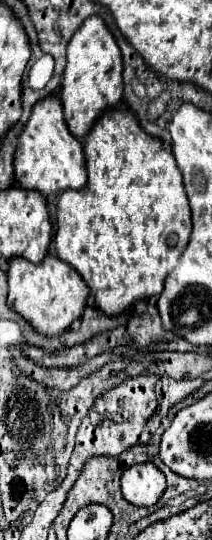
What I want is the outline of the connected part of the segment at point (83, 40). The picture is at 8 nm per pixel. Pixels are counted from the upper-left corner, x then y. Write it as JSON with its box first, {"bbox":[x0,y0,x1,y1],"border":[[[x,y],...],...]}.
{"bbox":[61,16,123,138],"border":[[[89,16],[81,24],[81,28],[73,34],[67,46],[67,68],[63,72],[63,84],[61,84],[65,122],[75,138],[83,138],[103,112],[115,108],[121,102],[123,98],[121,72],[123,72],[121,50],[113,34],[107,30],[107,26],[99,16]]]}

